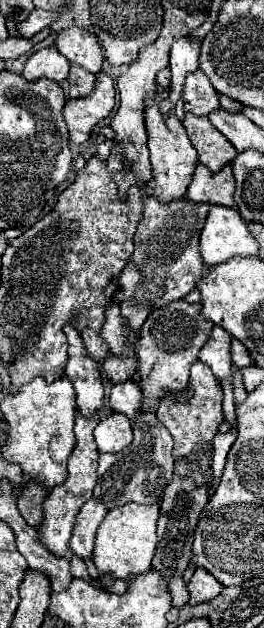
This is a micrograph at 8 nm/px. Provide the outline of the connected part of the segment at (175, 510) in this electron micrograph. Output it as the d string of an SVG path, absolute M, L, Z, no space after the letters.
M175 477L165 493L163 493L163 501L161 501L161 515L157 521L157 535L159 535L159 545L153 557L151 567L157 569L169 583L171 595L173 595L173 607L183 607L189 599L189 591L183 583L183 571L189 567L191 561L191 545L193 545L193 531L197 527L199 521L199 513L207 503L207 489L195 489L195 485L191 485L191 481L179 481L179 477Z

